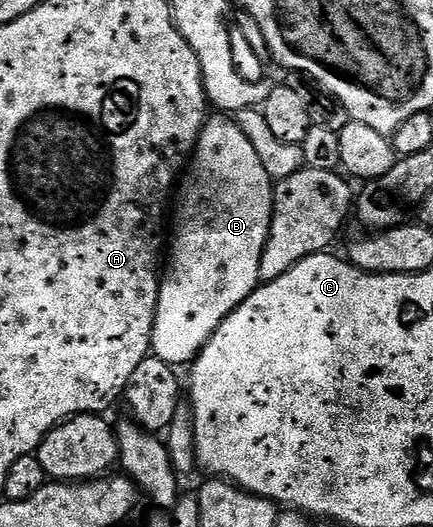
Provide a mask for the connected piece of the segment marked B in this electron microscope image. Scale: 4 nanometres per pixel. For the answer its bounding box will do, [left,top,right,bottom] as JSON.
[151,117,274,368]

